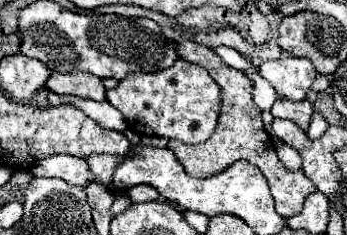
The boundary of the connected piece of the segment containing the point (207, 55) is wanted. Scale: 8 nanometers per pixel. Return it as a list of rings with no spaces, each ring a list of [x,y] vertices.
[[[179,41],[177,47],[179,47],[179,53],[185,61],[201,65],[209,71],[209,75],[221,87],[221,101],[223,101],[217,129],[209,137],[209,141],[205,141],[201,145],[181,145],[179,141],[169,141],[167,147],[175,153],[177,161],[183,165],[185,173],[189,173],[191,177],[205,179],[205,177],[213,177],[215,173],[221,173],[223,169],[227,169],[235,161],[249,161],[251,165],[259,167],[259,171],[269,181],[269,187],[271,187],[271,193],[273,193],[273,199],[275,199],[275,211],[285,219],[297,215],[303,209],[303,203],[305,203],[307,195],[317,191],[317,187],[311,183],[311,179],[307,179],[303,175],[303,171],[287,171],[283,167],[283,163],[279,161],[279,157],[275,153],[275,147],[273,147],[273,141],[263,127],[261,109],[253,103],[253,83],[251,83],[251,79],[243,71],[237,71],[237,69],[225,65],[205,45],[199,45],[199,43],[193,43],[193,41]]]

